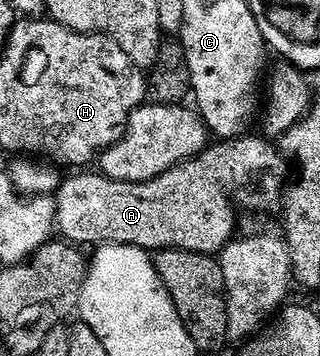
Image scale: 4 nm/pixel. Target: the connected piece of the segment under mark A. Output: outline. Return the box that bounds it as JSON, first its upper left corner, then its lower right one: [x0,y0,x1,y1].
[56,136,287,256]

